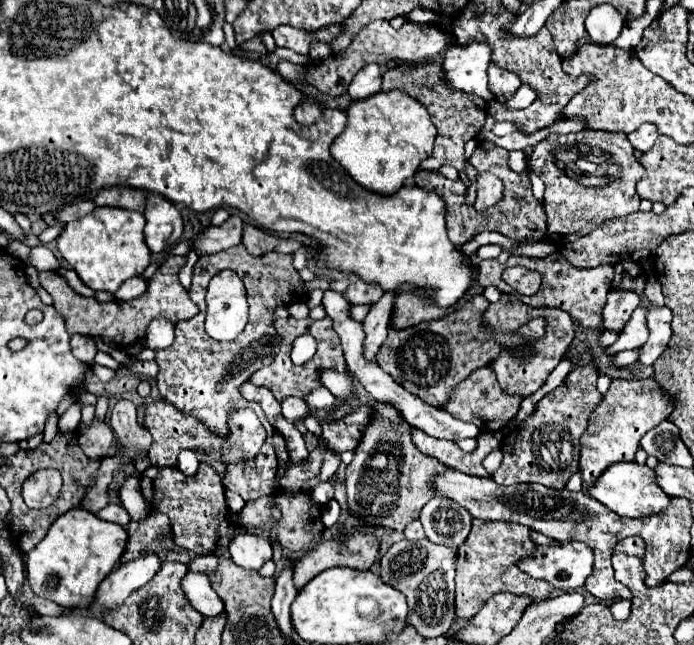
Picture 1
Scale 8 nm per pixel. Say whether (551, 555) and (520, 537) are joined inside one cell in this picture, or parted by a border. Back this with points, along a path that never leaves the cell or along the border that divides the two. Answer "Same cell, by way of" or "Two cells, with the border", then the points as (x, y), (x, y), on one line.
Two cells, with the border (537, 545), (532, 559), (524, 559), (519, 564), (519, 568), (523, 569), (523, 572), (526, 572), (529, 576), (547, 580), (554, 588)

